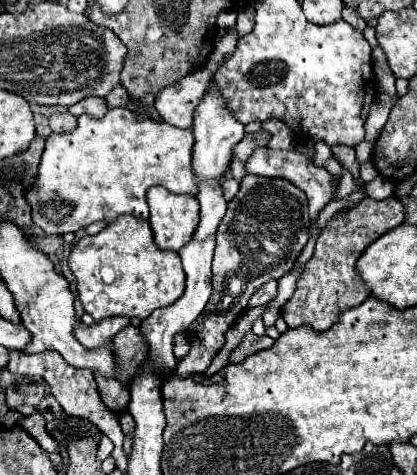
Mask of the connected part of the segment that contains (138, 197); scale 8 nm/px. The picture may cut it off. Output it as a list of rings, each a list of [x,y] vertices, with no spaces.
[[[128,108],[108,110],[102,118],[78,116],[76,130],[68,134],[52,132],[46,140],[46,148],[38,166],[38,176],[32,188],[26,190],[26,200],[32,208],[32,222],[44,230],[44,234],[68,234],[90,226],[92,222],[106,220],[108,224],[120,214],[132,214],[136,218],[148,218],[146,192],[150,186],[164,186],[174,194],[196,194],[196,176],[192,172],[192,130],[180,130],[152,118],[136,120],[136,114]]]

